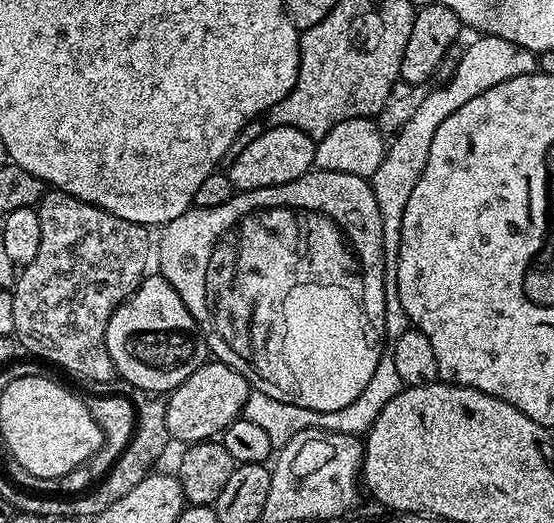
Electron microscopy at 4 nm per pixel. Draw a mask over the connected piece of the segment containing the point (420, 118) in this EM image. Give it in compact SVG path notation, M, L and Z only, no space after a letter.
M487 41L491 43L470 43L468 42L464 49L464 57L457 66L456 75L442 85L436 86L436 91L431 91L415 107L415 112L404 121L399 127L399 132L395 135L395 140L386 144L386 151L381 165L378 165L377 171L373 172L369 178L373 193L377 197L377 209L381 209L381 225L383 226L383 284L387 294L387 308L385 309L385 325L393 329L396 336L405 333L409 329L409 320L405 309L399 300L397 294L397 261L399 260L399 246L401 245L401 217L405 217L405 204L409 202L409 193L417 186L417 181L421 181L421 173L425 173L425 161L429 161L429 145L433 145L433 133L437 133L437 128L441 126L441 121L445 117L450 117L465 105L465 101L473 101L477 93L485 93L493 85L501 85L501 81L509 81L518 75L536 74L535 59L536 52L525 49L521 45L513 45L502 41Z

